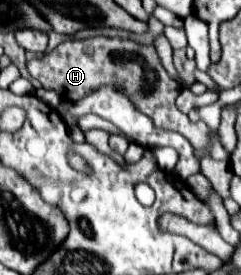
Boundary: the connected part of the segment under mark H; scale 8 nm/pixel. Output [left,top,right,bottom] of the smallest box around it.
[27,37,215,163]

